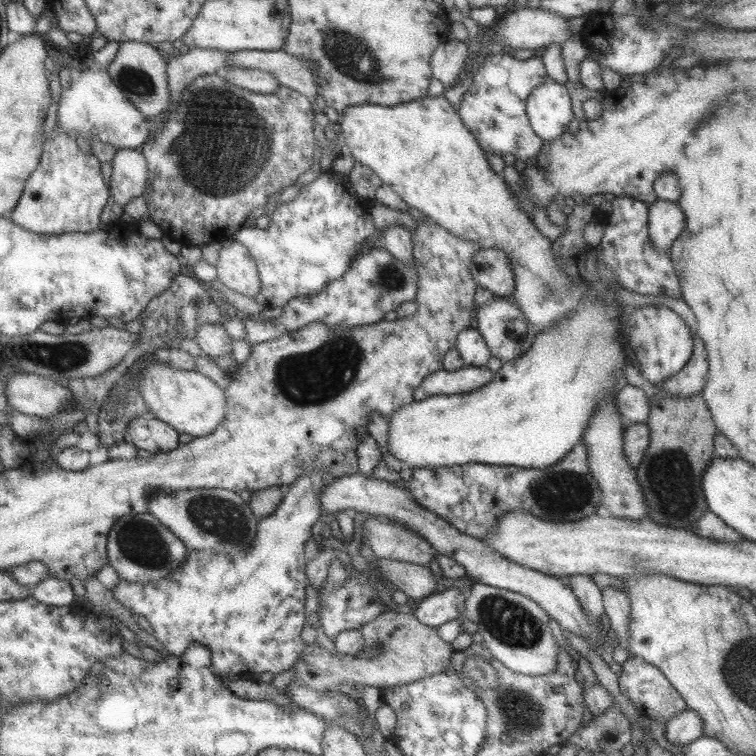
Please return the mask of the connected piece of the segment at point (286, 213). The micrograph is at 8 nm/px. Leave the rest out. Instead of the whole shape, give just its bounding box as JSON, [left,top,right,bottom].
[232,172,377,307]

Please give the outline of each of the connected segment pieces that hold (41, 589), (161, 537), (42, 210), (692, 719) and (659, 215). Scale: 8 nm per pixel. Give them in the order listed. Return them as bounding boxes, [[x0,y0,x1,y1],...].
[[31,576,78,608],[107,514,189,583],[11,126,110,235],[666,708,704,745],[648,199,686,255]]

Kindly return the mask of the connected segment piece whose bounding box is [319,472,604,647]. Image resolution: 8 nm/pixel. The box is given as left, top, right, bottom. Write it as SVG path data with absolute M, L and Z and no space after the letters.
M358 472L328 480L319 492L319 501L323 510L334 512L334 514L348 509L362 514L399 520L400 525L406 524L410 530L422 535L436 551L453 558L460 566L463 566L467 577L473 583L480 582L522 594L537 603L550 616L553 624L563 627L568 632L574 632L590 645L599 647L604 644L604 641L599 639L602 622L596 623L596 621L588 619L588 615L580 607L578 597L568 585L564 584L563 578L532 570L504 558L486 541L460 532L446 519L440 518L420 506L412 493L402 488L399 483L376 479Z

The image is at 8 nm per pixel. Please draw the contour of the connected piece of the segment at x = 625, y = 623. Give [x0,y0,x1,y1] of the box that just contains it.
[602,586,631,642]

